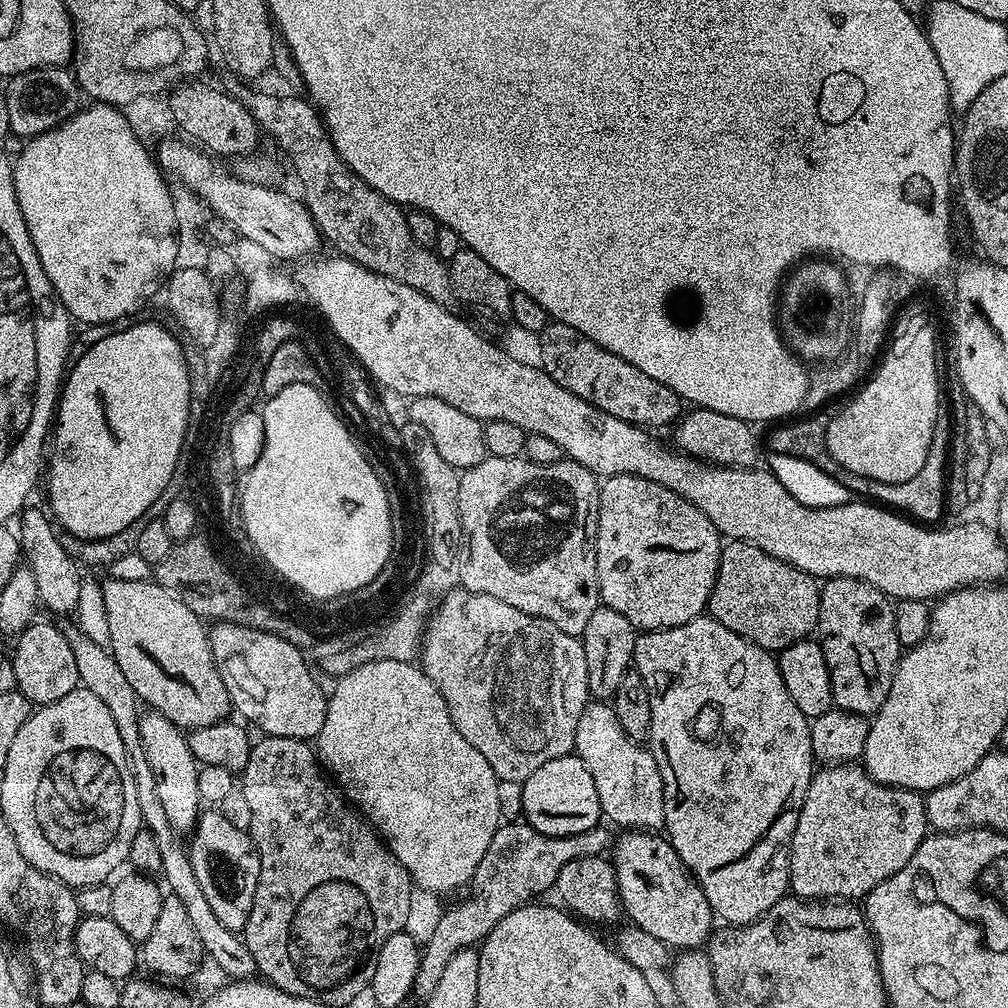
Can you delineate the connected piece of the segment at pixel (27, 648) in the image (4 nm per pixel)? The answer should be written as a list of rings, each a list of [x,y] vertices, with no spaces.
[[[33,622],[15,637],[16,649],[12,652],[10,663],[15,691],[22,695],[34,706],[43,706],[50,702],[58,702],[58,698],[66,698],[80,684],[77,663],[74,660],[74,650],[71,649],[65,631],[55,628],[52,624]]]

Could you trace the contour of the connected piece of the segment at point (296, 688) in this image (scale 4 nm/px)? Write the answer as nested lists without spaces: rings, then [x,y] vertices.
[[[223,622],[211,625],[208,641],[233,709],[261,728],[261,733],[307,741],[320,733],[328,696],[312,677],[301,649],[269,632]]]

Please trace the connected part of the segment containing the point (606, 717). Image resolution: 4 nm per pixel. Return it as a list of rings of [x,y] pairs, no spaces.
[[[596,700],[584,708],[582,718],[578,722],[578,730],[575,732],[574,752],[590,771],[591,778],[594,779],[601,815],[606,820],[609,819],[626,830],[656,832],[663,827],[665,820],[664,783],[658,764],[654,761],[652,752],[645,745],[629,738],[609,703]]]

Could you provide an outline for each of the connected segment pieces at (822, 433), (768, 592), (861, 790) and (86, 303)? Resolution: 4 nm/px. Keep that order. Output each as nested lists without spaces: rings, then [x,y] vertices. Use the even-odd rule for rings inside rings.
[[[817,410],[811,414],[805,415],[803,418],[792,418],[787,422],[780,422],[775,425],[776,428],[768,436],[767,451],[777,452],[778,454],[788,454],[805,459],[806,462],[813,463],[818,466],[819,470],[824,470],[826,474],[832,475],[834,479],[849,489],[851,495],[856,498],[867,498],[869,501],[875,502],[881,506],[887,506],[889,509],[895,510],[917,522],[936,522],[940,515],[944,516],[946,512],[946,485],[949,481],[949,451],[950,451],[950,423],[947,415],[941,414],[936,418],[936,429],[932,435],[932,445],[926,454],[926,462],[922,466],[922,470],[918,470],[918,474],[914,474],[914,478],[910,478],[901,484],[886,486],[882,482],[878,482],[874,478],[862,478],[862,474],[854,474],[850,470],[840,467],[835,458],[828,454],[828,423],[833,418],[833,413],[828,410]]]
[[[728,540],[720,550],[718,574],[706,612],[734,634],[779,654],[817,631],[820,590],[817,577],[766,554],[750,542]]]
[[[849,762],[821,767],[813,775],[810,786],[806,790],[806,798],[802,802],[802,810],[798,814],[798,826],[794,826],[792,847],[788,849],[788,887],[791,895],[802,900],[814,900],[817,902],[863,901],[867,897],[868,892],[874,890],[874,886],[878,886],[882,882],[886,882],[886,878],[898,874],[898,870],[902,870],[902,866],[906,866],[906,862],[910,862],[910,858],[916,853],[924,837],[929,835],[928,815],[924,809],[924,802],[925,797],[921,793],[911,792],[905,788],[891,788],[885,784],[874,782],[874,778],[870,778],[868,771],[859,763]]]
[[[92,102],[81,107],[69,120],[62,122],[54,130],[46,130],[42,134],[31,137],[28,144],[20,152],[20,157],[15,157],[12,165],[12,181],[18,198],[18,206],[22,210],[22,218],[26,222],[26,230],[30,230],[30,238],[34,242],[34,250],[38,250],[38,258],[42,262],[42,270],[52,283],[56,296],[64,303],[64,309],[73,321],[81,320],[80,324],[116,324],[123,316],[136,312],[156,291],[165,287],[166,281],[175,269],[175,255],[178,254],[177,229],[174,220],[174,202],[172,191],[165,173],[162,171],[155,155],[148,152],[145,141],[137,136],[130,122],[125,118],[119,107],[110,104]]]

